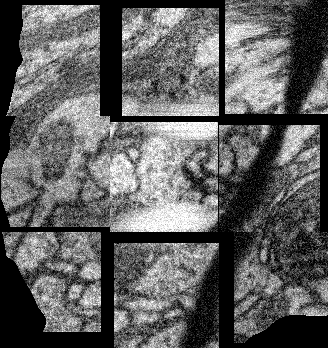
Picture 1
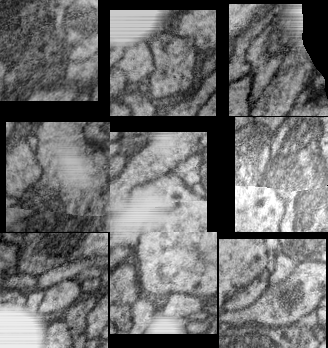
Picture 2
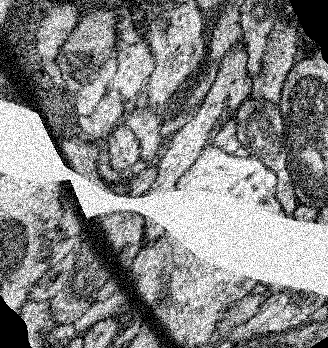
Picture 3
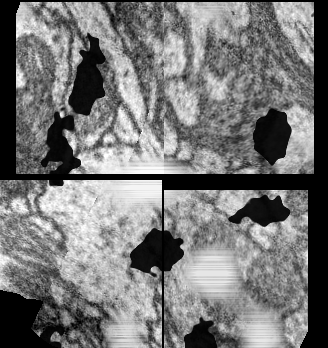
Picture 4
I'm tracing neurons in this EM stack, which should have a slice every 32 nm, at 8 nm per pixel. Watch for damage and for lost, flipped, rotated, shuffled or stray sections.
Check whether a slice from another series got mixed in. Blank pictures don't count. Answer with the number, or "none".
none

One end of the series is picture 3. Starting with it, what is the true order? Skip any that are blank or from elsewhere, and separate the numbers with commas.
3, 2, 1, 4

